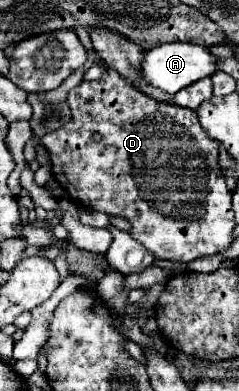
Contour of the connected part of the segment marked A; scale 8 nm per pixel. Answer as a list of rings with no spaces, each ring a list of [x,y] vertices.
[[[164,43],[158,47],[152,47],[148,51],[142,51],[140,59],[140,75],[146,85],[152,85],[156,89],[162,89],[168,95],[178,93],[182,87],[198,81],[200,77],[210,77],[214,69],[216,57],[204,47],[194,43]]]

